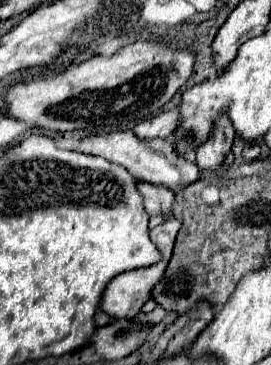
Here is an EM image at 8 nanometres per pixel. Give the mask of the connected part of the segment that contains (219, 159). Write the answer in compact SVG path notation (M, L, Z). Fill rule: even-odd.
M219 117L215 121L215 133L197 149L197 167L199 169L215 169L223 163L225 155L231 151L235 137L235 129L227 117Z

